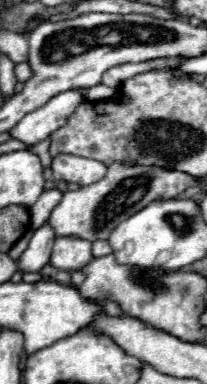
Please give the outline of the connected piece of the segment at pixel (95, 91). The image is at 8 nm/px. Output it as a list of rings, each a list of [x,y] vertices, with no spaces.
[[[98,84],[98,86],[92,86],[86,90],[86,96],[88,100],[92,102],[100,102],[100,100],[116,100],[116,96],[120,94],[120,88],[108,88],[104,84]]]

